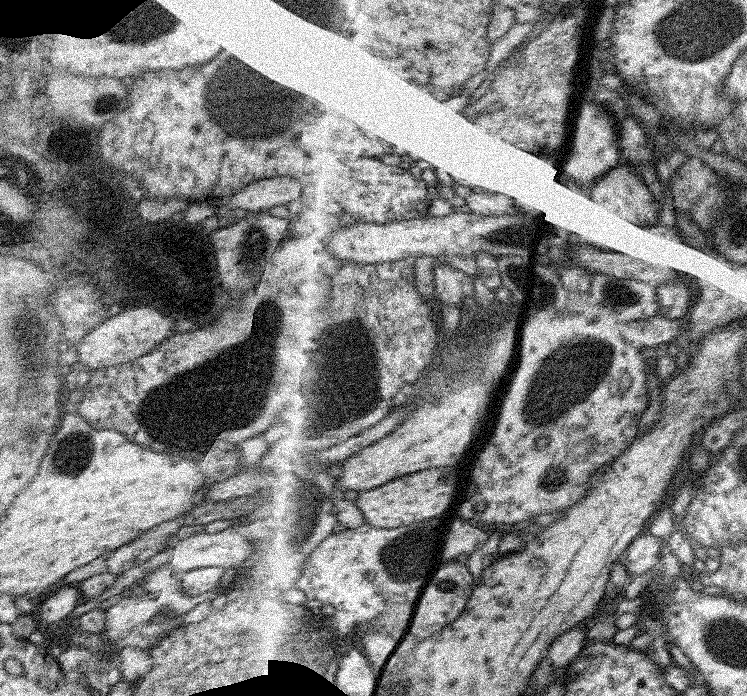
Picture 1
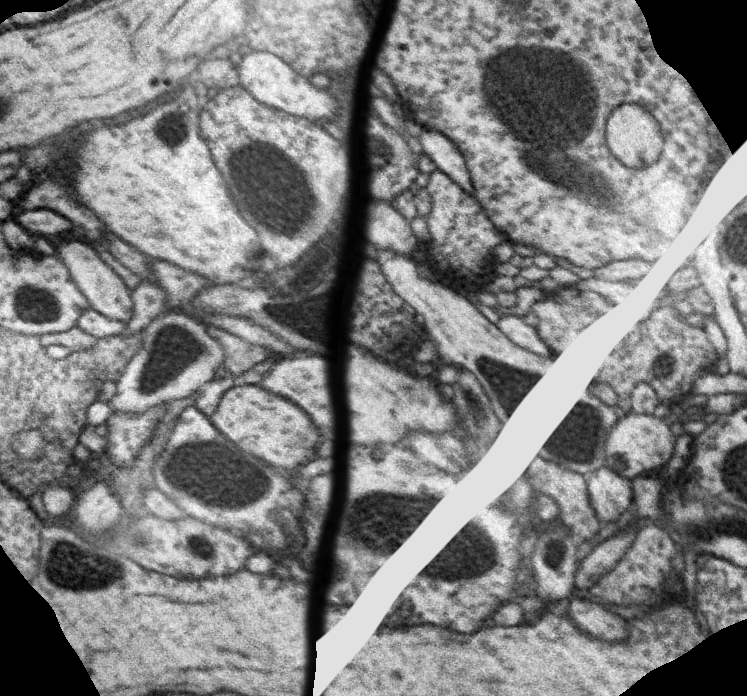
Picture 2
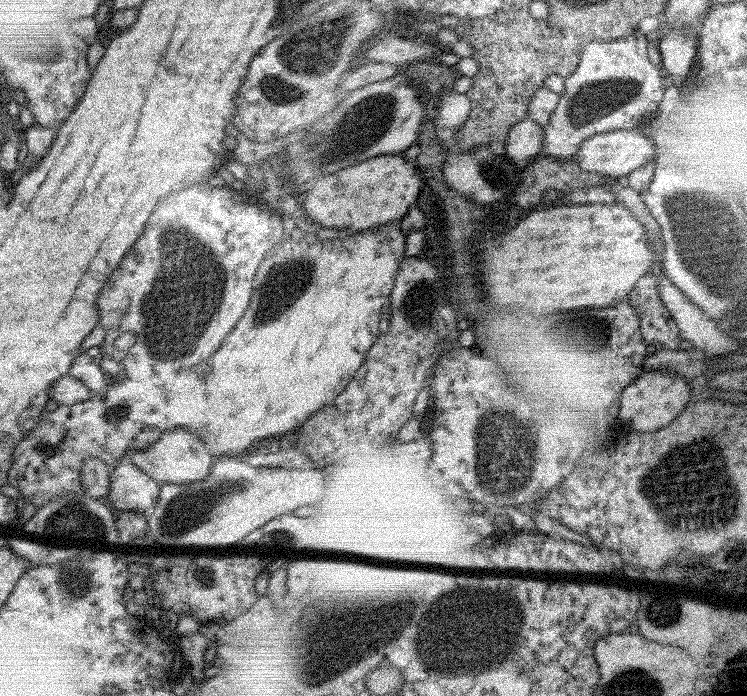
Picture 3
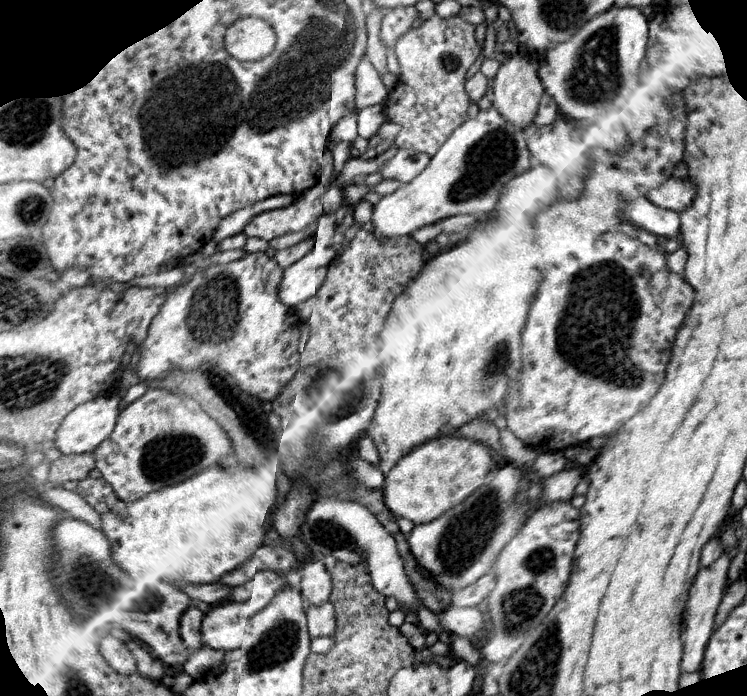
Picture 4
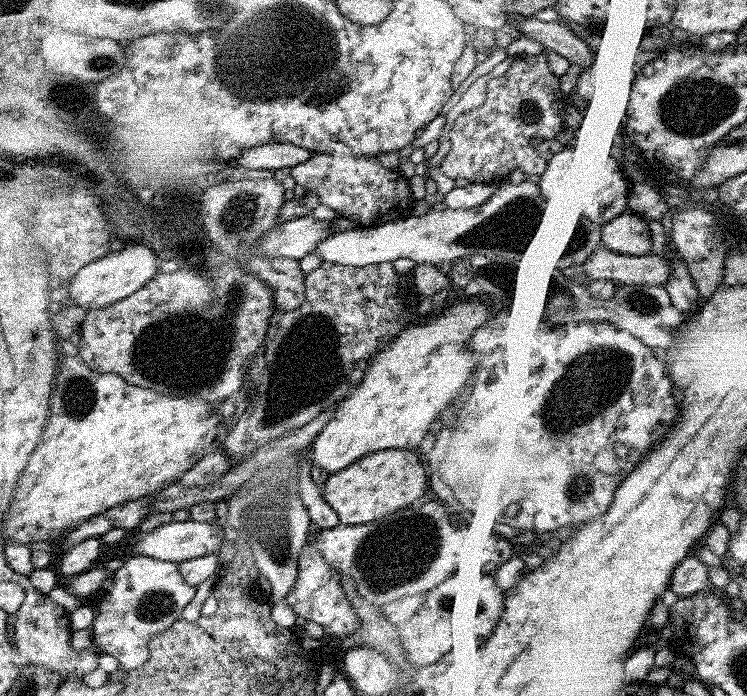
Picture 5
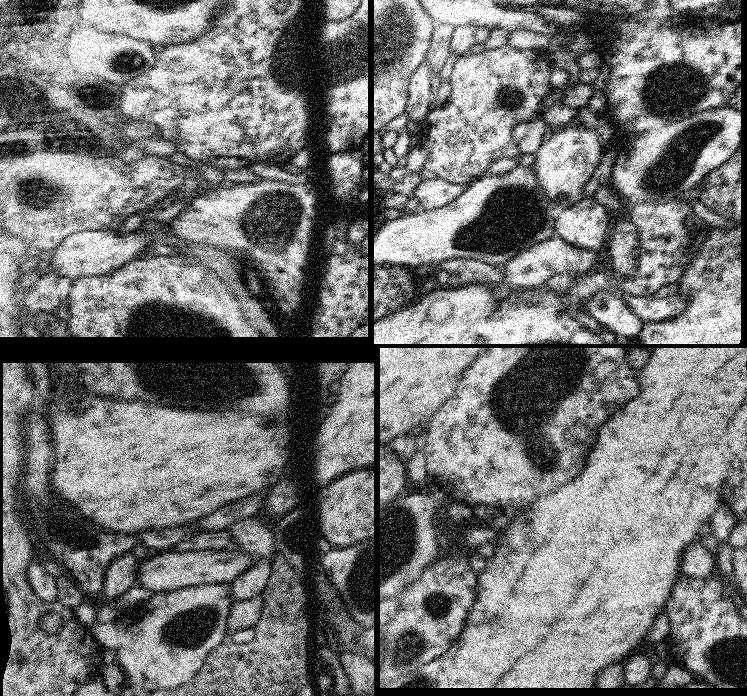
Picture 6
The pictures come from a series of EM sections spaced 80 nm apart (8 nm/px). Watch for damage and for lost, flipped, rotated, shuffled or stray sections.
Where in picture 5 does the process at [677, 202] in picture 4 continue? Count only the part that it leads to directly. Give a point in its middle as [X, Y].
[729, 307]

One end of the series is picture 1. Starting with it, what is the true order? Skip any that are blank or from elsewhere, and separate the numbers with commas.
1, 5, 2, 6, 4, 3

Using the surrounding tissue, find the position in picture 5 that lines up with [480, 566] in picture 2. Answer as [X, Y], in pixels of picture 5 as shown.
[622, 370]

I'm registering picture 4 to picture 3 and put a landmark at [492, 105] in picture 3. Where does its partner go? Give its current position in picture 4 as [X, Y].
[359, 593]

